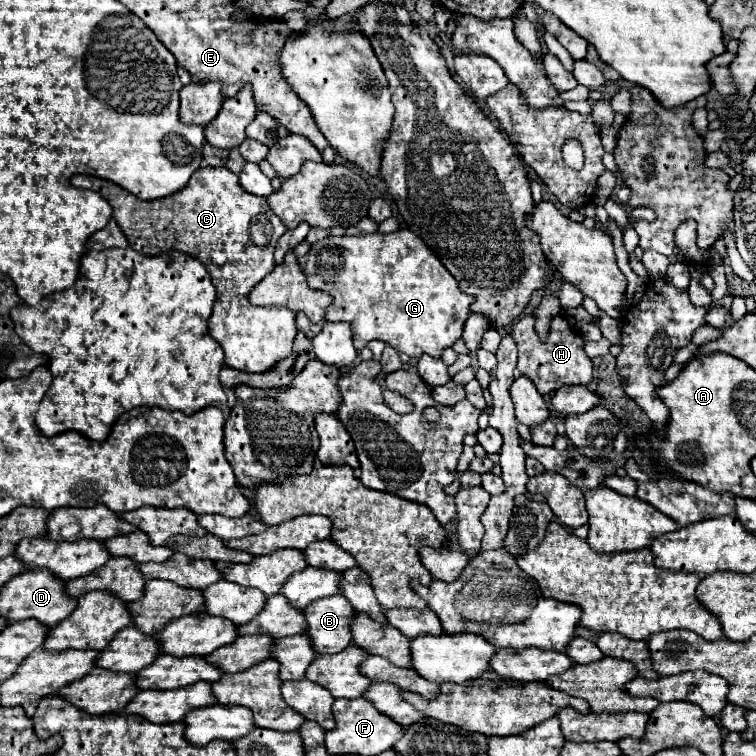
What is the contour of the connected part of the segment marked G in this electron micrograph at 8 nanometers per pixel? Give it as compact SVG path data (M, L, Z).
M400 228L392 234L328 236L310 246L310 252L302 260L302 272L308 276L312 288L324 290L334 298L326 310L326 320L348 322L358 350L362 350L370 340L384 340L410 358L420 358L424 352L440 358L442 350L462 336L462 326L470 312L468 308L474 302L474 296L460 290L458 280L444 268L444 264L440 264L436 254L420 240L420 236L408 228Z

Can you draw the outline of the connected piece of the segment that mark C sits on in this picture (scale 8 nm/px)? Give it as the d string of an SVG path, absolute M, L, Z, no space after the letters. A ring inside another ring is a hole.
M220 166L220 168L198 168L188 186L184 186L182 190L174 192L172 196L166 198L158 198L158 200L140 200L138 196L130 194L128 190L124 190L122 186L110 182L110 180L102 180L90 174L76 174L72 176L72 186L76 188L86 188L86 190L94 190L98 192L102 198L108 200L108 204L114 210L114 220L120 224L122 232L126 234L130 248L134 248L136 252L142 254L156 254L156 252L166 252L166 250L180 250L180 252L188 252L190 256L194 256L196 260L200 260L202 264L208 264L208 272L215 282L217 298L212 308L212 316L210 316L210 336L214 336L220 346L224 348L224 364L242 372L266 372L270 370L280 358L286 358L292 352L292 342L294 336L298 332L296 328L296 314L288 312L286 308L276 308L276 306L252 306L248 302L248 294L250 290L264 280L272 270L274 270L274 246L278 242L278 238L286 232L284 224L278 220L278 216L270 210L266 198L254 196L250 192L246 192L240 184L238 184L238 176L234 172L230 172L228 168ZM212 248L218 248L222 252L226 252L228 256L227 262L220 268L214 266L208 260L208 252Z

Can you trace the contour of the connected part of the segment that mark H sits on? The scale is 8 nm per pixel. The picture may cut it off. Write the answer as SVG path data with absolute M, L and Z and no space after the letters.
M526 314L512 326L512 336L518 344L518 372L528 376L538 392L550 394L566 384L590 384L592 382L592 360L584 352L584 338L572 328L570 320L562 314L550 318L550 330L546 340L540 340L536 332L536 316Z

